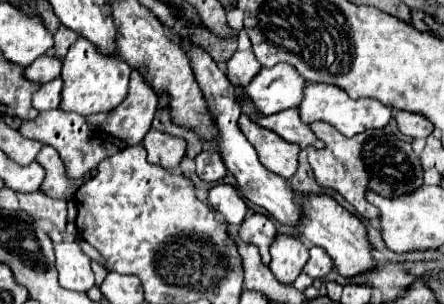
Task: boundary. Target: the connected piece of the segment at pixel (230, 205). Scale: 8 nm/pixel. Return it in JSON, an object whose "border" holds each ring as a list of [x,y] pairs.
{"border":[[[218,184],[208,192],[208,202],[212,210],[216,210],[228,224],[242,224],[248,206],[238,196],[238,192],[228,184]]]}

